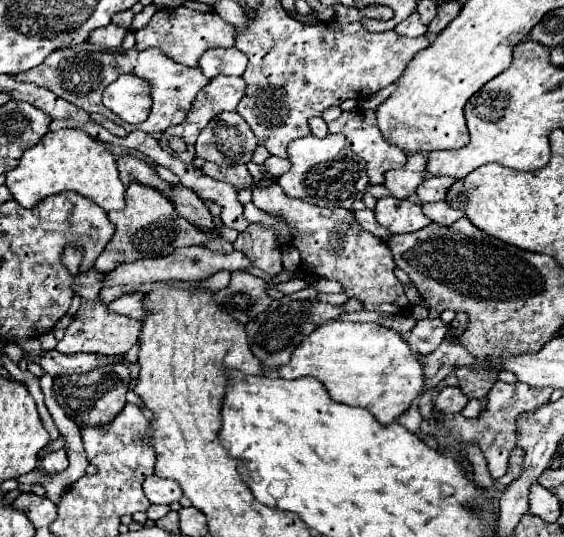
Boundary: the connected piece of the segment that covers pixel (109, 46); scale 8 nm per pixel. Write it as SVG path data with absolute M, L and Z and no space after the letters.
M108 24L108 26L96 28L88 40L96 44L100 50L116 50L120 47L126 33L126 29L115 24Z

